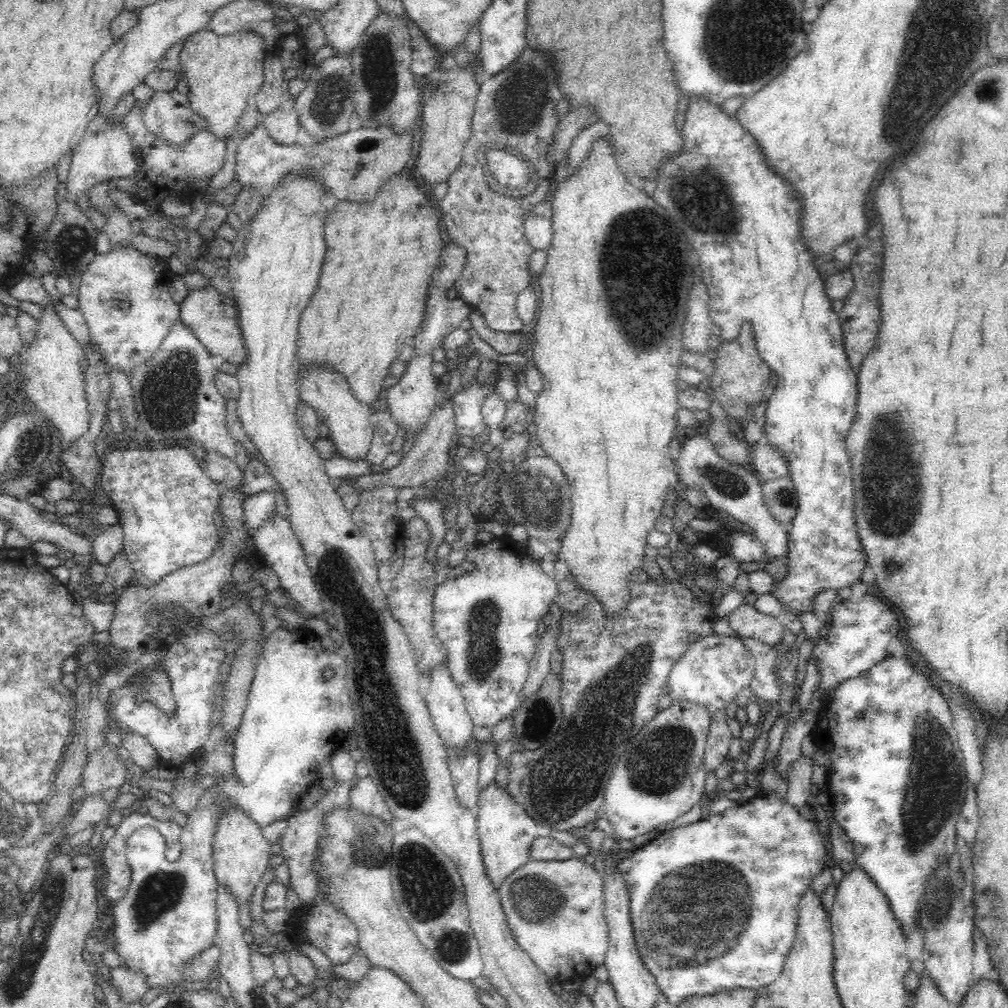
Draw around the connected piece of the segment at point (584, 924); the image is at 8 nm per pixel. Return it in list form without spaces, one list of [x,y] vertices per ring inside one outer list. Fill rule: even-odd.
[[[583,857],[569,858],[568,860],[541,860],[524,864],[518,868],[517,871],[512,872],[510,876],[504,880],[498,889],[498,898],[500,899],[502,908],[504,909],[504,915],[506,915],[506,923],[508,929],[511,930],[512,937],[516,940],[516,943],[522,948],[523,952],[526,952],[527,956],[536,964],[536,967],[540,972],[546,974],[548,982],[562,982],[573,981],[574,979],[580,979],[583,982],[586,978],[592,975],[592,972],[599,967],[599,965],[605,964],[605,956],[608,950],[609,933],[608,924],[604,916],[605,911],[605,896],[603,893],[604,884],[604,871],[596,871],[593,865],[590,865],[584,861]]]

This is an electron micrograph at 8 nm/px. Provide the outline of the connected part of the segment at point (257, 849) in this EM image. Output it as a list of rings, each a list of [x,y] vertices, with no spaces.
[[[223,804],[227,808],[218,819],[213,838],[213,863],[217,884],[226,887],[230,897],[238,906],[248,904],[256,890],[264,872],[268,870],[271,844],[264,839],[258,823],[254,823],[246,813],[234,811],[234,807]]]

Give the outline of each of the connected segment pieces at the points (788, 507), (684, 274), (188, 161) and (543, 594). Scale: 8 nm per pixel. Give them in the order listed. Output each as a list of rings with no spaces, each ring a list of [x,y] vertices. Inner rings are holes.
[[[788,477],[763,482],[763,501],[772,517],[781,524],[792,522],[798,509],[798,495]]]
[[[604,138],[594,140],[593,144],[585,159],[572,174],[568,174],[563,182],[559,182],[552,199],[553,237],[538,282],[542,290],[540,316],[530,328],[530,335],[535,339],[533,365],[542,373],[544,383],[542,390],[536,396],[533,420],[537,428],[537,438],[540,440],[539,460],[543,462],[547,458],[554,460],[555,464],[560,466],[570,486],[571,524],[568,531],[564,532],[564,536],[558,540],[560,548],[555,553],[556,562],[562,560],[567,564],[575,584],[583,592],[592,595],[594,602],[602,605],[604,615],[608,619],[613,619],[622,609],[625,609],[631,599],[630,582],[636,578],[637,570],[642,570],[646,558],[645,548],[648,545],[646,536],[655,529],[654,526],[662,516],[663,509],[669,504],[668,492],[675,490],[677,485],[674,452],[669,447],[670,441],[677,432],[677,410],[681,407],[677,397],[681,386],[678,368],[681,365],[680,356],[683,352],[681,340],[687,315],[688,294],[698,280],[694,278],[690,258],[680,258],[682,254],[688,254],[688,242],[680,226],[672,224],[672,218],[664,214],[664,210],[647,193],[634,188],[622,176],[622,172],[614,162],[614,152]]]
[[[135,104],[122,120],[114,120],[114,124],[112,124],[120,125],[130,135],[132,154],[138,163],[136,172],[132,176],[126,176],[127,179],[133,181],[133,191],[122,190],[112,184],[112,177],[106,178],[89,190],[88,202],[91,208],[106,218],[112,209],[119,209],[108,191],[116,188],[118,191],[128,192],[135,203],[142,204],[148,210],[146,217],[136,218],[140,220],[140,233],[152,237],[152,239],[164,239],[165,242],[178,247],[183,240],[188,243],[188,231],[176,225],[172,221],[172,216],[164,215],[161,204],[166,198],[176,198],[176,200],[190,203],[195,197],[201,196],[200,190],[194,187],[194,180],[200,178],[210,180],[220,172],[225,162],[226,142],[210,135],[208,130],[200,130],[200,132],[192,134],[184,144],[170,144],[167,140],[152,134],[143,123],[143,117],[144,108],[141,104]]]
[[[494,537],[489,541],[475,544],[465,552],[465,558],[475,564],[475,569],[472,572],[462,574],[462,576],[454,579],[446,579],[444,583],[436,588],[433,598],[433,629],[436,636],[442,641],[444,647],[446,647],[446,665],[450,671],[450,675],[452,675],[452,679],[454,679],[454,682],[463,694],[465,707],[472,718],[472,723],[475,726],[490,728],[495,726],[502,718],[505,718],[504,716],[512,714],[514,708],[518,706],[518,694],[522,690],[522,684],[526,682],[530,660],[532,660],[536,652],[541,630],[543,629],[541,623],[542,617],[550,612],[550,606],[554,604],[558,590],[553,578],[544,573],[540,568],[541,566],[534,561],[527,550],[517,545],[510,537]]]

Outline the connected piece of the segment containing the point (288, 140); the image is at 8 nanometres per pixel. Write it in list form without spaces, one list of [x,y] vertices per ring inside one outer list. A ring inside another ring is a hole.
[[[284,91],[278,108],[261,117],[267,133],[280,146],[288,146],[300,141],[296,136],[299,134],[300,123],[298,112],[295,110],[295,98]]]

